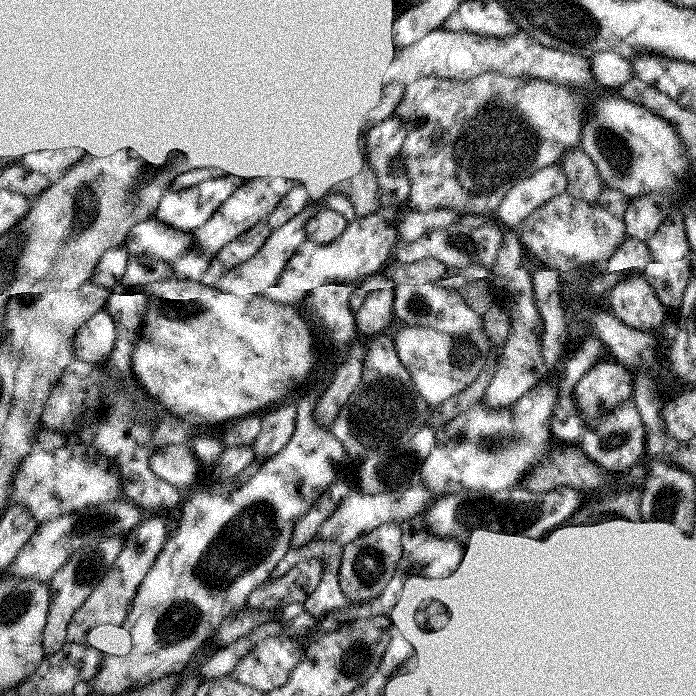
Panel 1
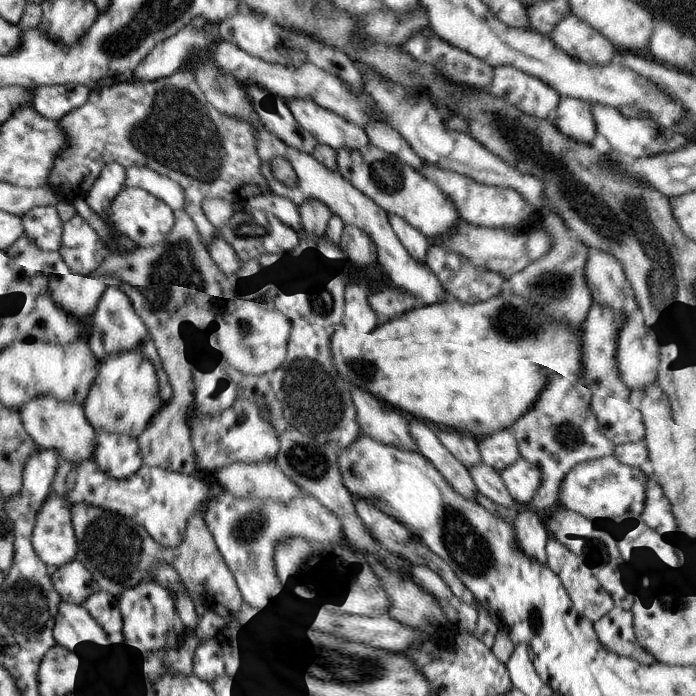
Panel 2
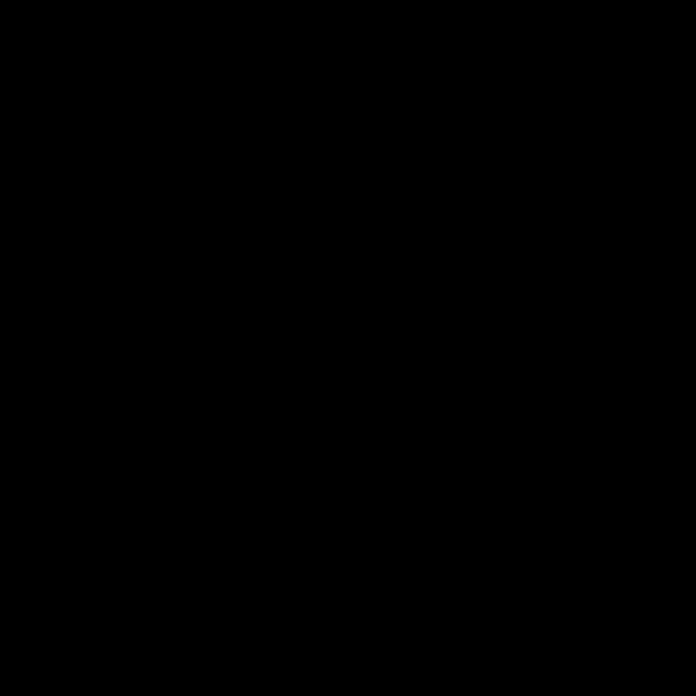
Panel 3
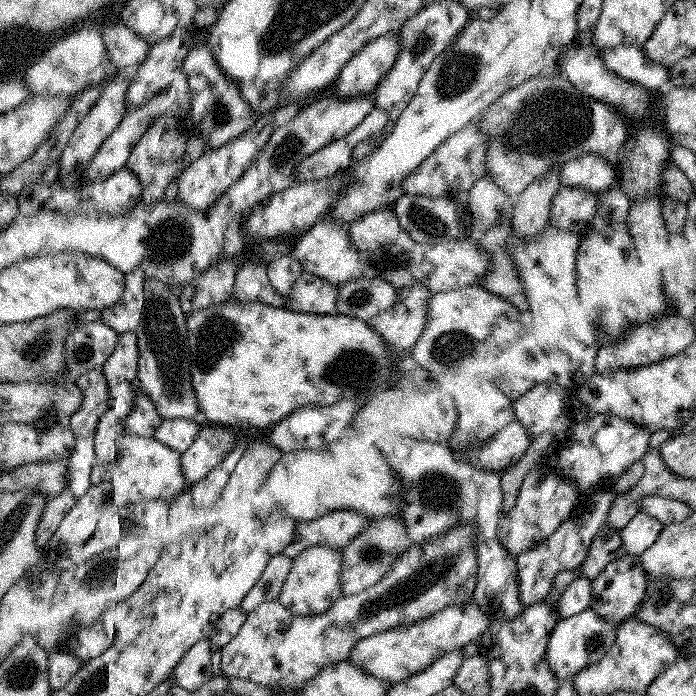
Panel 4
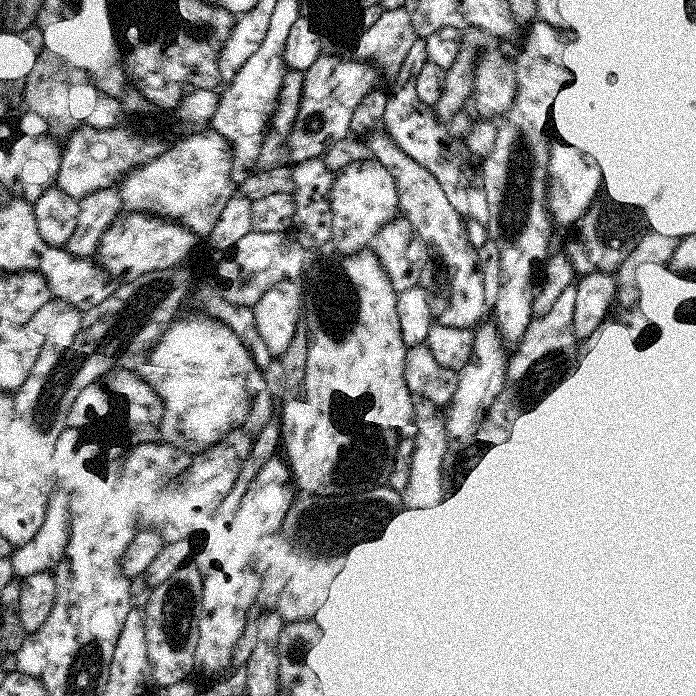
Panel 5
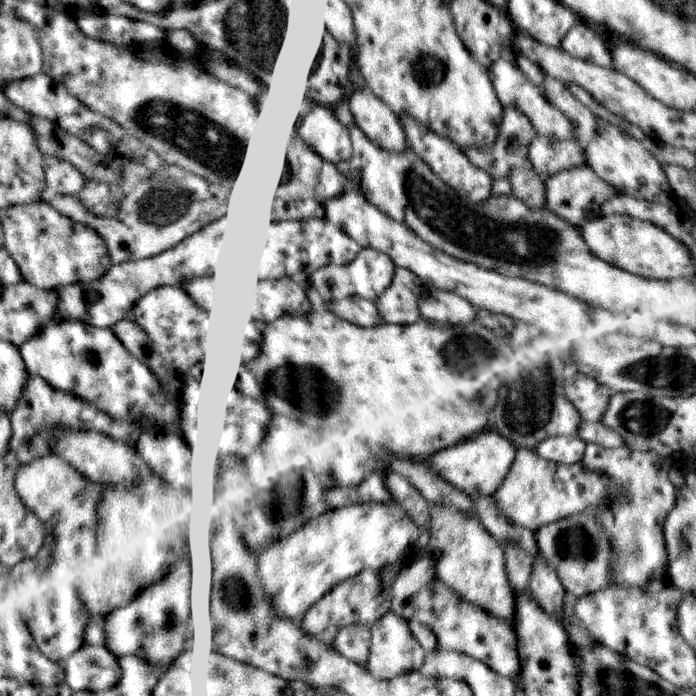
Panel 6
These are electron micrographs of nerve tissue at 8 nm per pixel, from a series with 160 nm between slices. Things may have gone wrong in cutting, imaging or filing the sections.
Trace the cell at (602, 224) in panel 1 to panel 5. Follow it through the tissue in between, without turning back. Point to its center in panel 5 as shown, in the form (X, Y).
(428, 83)

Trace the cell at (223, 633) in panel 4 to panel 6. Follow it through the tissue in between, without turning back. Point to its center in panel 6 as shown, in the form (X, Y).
(492, 694)

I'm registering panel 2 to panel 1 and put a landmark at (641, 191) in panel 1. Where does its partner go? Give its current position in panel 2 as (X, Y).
(67, 180)

